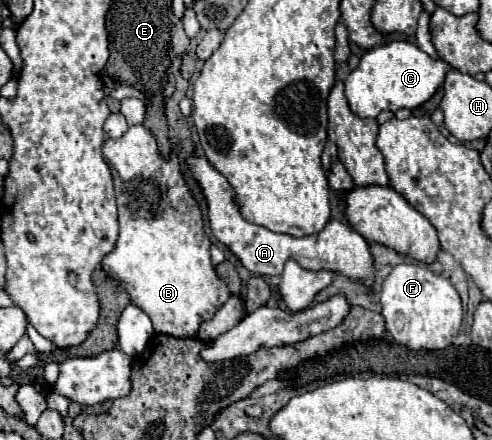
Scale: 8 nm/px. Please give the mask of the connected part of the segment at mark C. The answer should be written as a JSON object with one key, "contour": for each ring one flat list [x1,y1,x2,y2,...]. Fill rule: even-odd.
{"contour":[[393,40,383,46,371,48,345,80,345,96,351,110,361,118,377,118,379,112,399,108,417,108,427,102,443,84,449,66,441,58,431,58,417,44]]}

